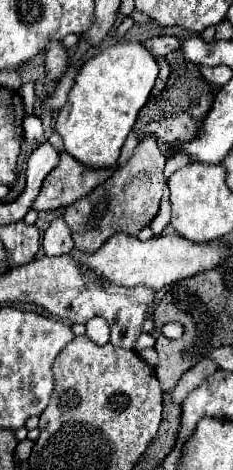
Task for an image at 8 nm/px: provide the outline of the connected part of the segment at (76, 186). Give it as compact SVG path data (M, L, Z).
M68 152L60 154L60 166L48 174L38 198L34 200L34 210L56 210L74 204L76 200L90 194L100 182L110 178L116 168L90 168L72 158Z

